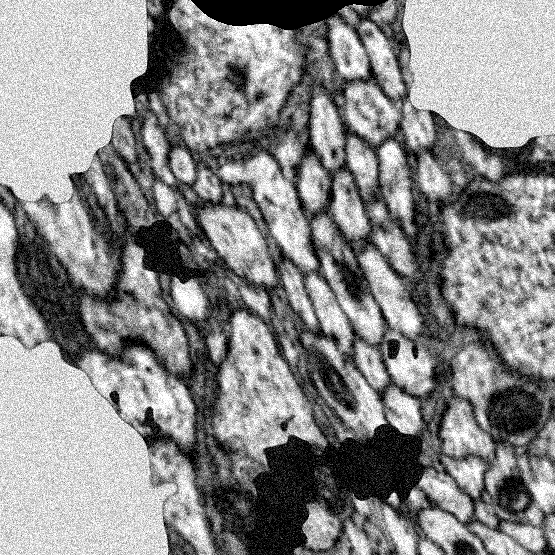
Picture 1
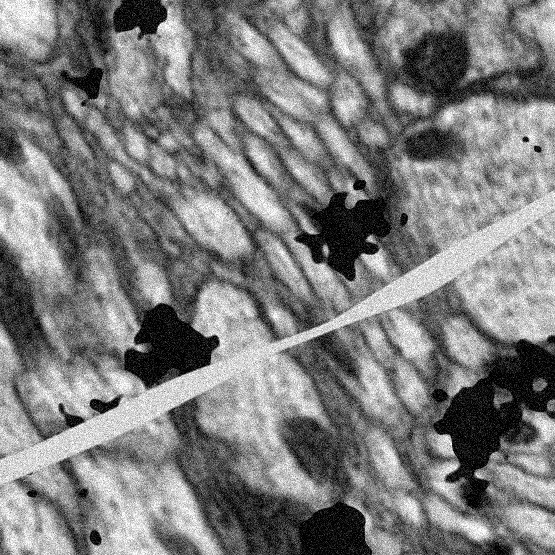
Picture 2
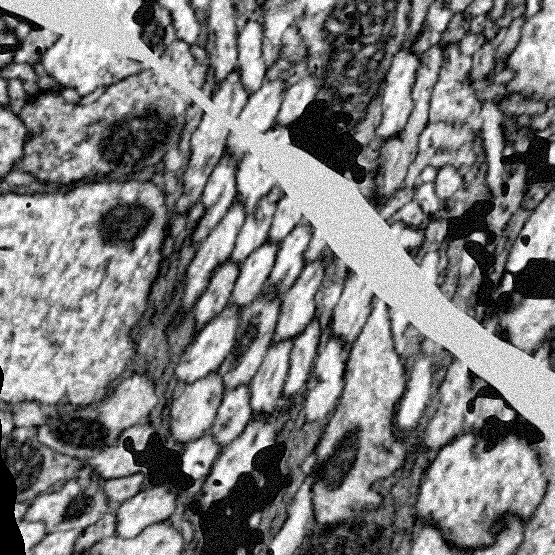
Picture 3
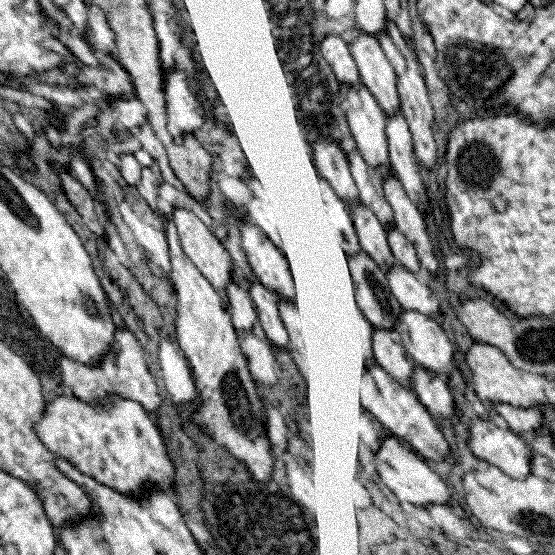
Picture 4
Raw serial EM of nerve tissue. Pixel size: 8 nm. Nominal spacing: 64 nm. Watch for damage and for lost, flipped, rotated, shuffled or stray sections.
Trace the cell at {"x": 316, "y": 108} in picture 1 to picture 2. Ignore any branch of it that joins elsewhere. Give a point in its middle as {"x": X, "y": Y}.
{"x": 253, "y": 116}

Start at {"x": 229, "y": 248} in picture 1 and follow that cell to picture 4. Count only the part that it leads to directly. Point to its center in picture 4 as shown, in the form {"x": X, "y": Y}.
{"x": 209, "y": 257}

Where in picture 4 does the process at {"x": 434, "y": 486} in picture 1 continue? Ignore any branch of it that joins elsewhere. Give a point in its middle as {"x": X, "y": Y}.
{"x": 507, "y": 451}

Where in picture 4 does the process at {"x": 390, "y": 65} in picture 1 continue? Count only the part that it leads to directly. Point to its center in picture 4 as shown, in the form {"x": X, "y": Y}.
{"x": 375, "y": 69}

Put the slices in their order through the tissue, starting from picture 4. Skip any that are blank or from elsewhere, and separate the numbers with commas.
4, 3, 2, 1

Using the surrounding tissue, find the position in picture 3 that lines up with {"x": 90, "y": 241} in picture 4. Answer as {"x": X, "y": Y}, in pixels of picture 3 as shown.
{"x": 500, "y": 251}

